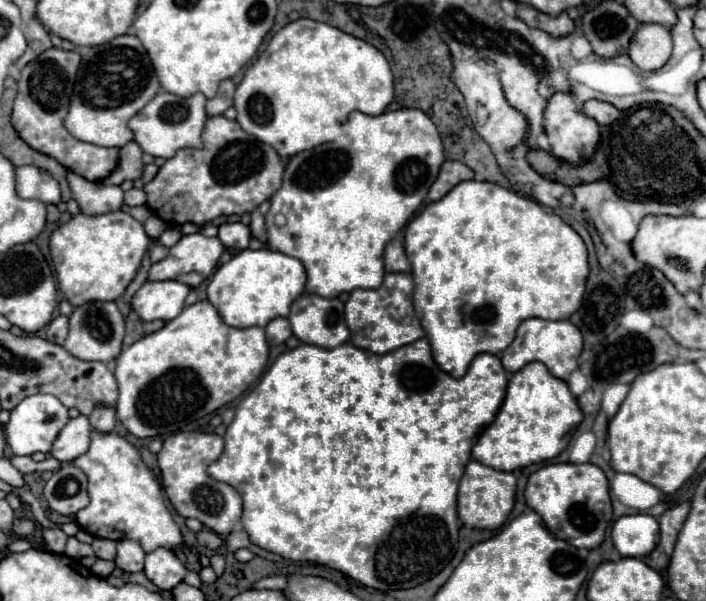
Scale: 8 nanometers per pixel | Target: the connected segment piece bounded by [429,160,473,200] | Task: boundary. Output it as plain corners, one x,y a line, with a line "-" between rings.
447,160
437,176
437,180
433,182
431,190
429,190
429,198
431,200
439,200
443,198
453,186
457,186
463,180
471,180
473,178
473,170
469,166
465,166
463,162
453,162

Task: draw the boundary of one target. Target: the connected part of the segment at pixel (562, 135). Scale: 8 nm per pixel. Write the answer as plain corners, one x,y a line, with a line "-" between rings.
555,92
547,100
543,126
551,144
551,154
555,154
557,158
567,160
571,164
581,164
581,160
587,160
589,156
593,156
599,140
599,124
593,118
587,118
569,94

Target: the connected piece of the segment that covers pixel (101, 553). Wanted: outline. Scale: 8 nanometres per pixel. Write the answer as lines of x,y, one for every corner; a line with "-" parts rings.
95,538
91,546
93,546
97,558
103,558
103,560
113,560
115,558
115,546
117,546
117,542

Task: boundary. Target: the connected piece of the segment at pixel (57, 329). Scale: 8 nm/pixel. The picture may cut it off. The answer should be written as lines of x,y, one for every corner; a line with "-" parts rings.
57,316
47,326
47,340
53,342
53,344
63,344
67,332
69,332
69,318
67,316

